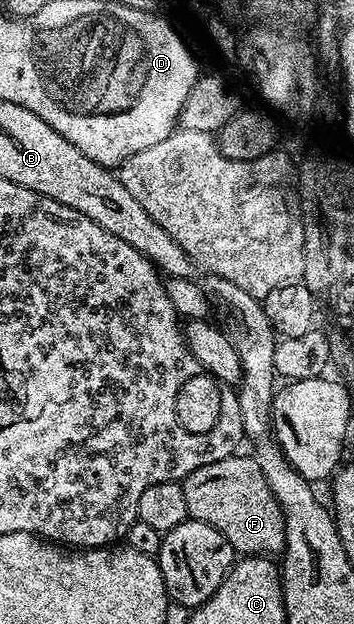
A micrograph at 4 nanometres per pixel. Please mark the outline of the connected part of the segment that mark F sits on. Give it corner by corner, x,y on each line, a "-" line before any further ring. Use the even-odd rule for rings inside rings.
234,454
211,462
185,477
180,485
181,500
185,503
188,519
215,526
215,530
231,542
234,553
242,557
284,553
285,520
265,482
261,467
252,455

